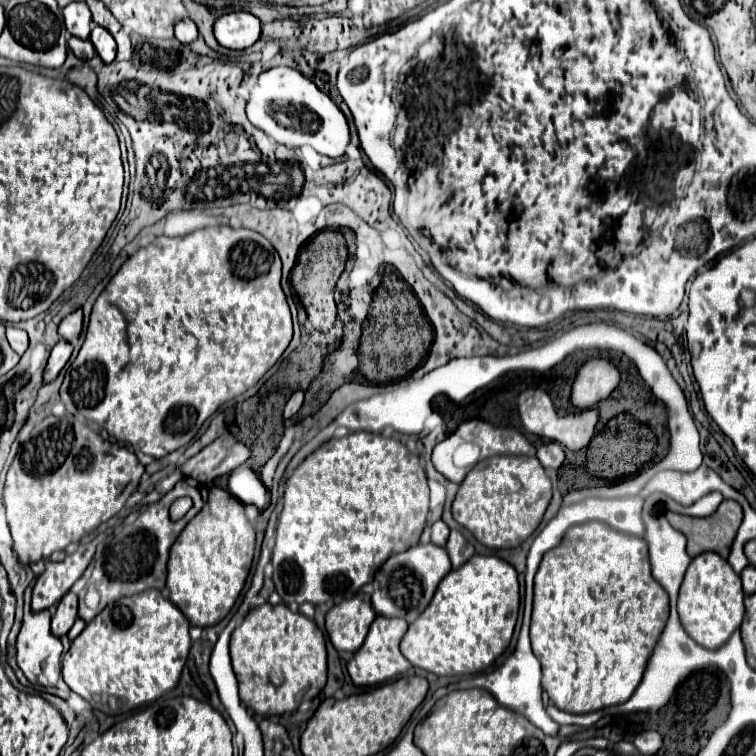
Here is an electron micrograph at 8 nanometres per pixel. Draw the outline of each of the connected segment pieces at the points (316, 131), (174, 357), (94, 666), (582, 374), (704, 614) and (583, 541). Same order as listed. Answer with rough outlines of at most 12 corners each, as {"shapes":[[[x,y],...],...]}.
{"shapes":[[[291,67],[259,75],[247,117],[331,159],[351,141],[339,105]],[[157,237],[61,401],[155,459],[293,337],[273,245]],[[157,589],[107,605],[63,655],[93,709],[179,683],[187,617]],[[605,359],[579,369],[571,403],[595,407],[619,383],[619,369]],[[697,555],[679,589],[683,629],[721,647],[745,607],[739,575]],[[573,525],[531,647],[567,713],[625,703],[669,617],[647,543]]]}

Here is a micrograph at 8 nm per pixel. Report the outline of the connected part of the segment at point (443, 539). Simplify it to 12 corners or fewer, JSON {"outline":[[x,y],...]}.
{"outline":[[443,521],[433,523],[431,543],[443,547],[449,527]]}

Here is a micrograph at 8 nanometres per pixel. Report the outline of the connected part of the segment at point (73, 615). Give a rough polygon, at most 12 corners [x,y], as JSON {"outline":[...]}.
{"outline":[[69,591],[51,621],[55,637],[67,635],[77,619],[77,595]]}

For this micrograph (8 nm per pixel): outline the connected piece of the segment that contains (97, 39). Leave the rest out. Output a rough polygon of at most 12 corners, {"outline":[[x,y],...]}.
{"outline":[[93,27],[91,43],[105,63],[117,53],[115,39],[103,27]]}

